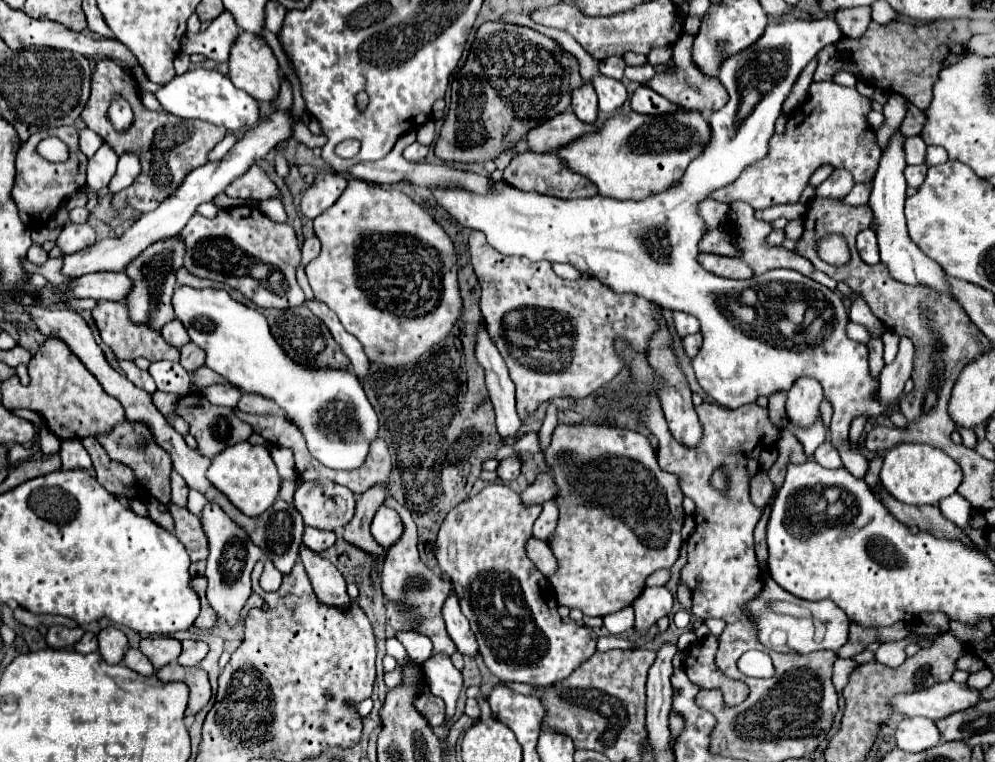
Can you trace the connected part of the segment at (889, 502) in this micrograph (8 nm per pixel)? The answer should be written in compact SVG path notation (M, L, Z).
M879 484L881 492L879 492L879 500L885 504L885 508L889 512L893 512L893 516L901 522L905 522L907 526L919 526L921 530L931 530L937 536L949 536L949 538L961 538L963 542L969 542L969 538L965 534L961 534L961 530L957 530L953 526L953 522L949 522L939 506L909 506L909 504L899 504L893 496L889 496L883 486Z

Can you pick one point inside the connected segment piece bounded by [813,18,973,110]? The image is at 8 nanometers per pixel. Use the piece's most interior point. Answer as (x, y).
(898, 57)

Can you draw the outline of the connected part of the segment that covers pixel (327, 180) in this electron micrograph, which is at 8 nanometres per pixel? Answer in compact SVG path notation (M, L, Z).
M325 174L323 178L317 178L315 184L303 194L301 212L309 218L315 218L325 208L337 202L337 198L343 194L347 184L349 184L347 178L341 174Z

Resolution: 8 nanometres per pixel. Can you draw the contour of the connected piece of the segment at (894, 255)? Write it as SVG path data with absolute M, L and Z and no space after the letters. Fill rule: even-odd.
M895 130L893 136L889 138L887 146L881 152L879 170L875 174L873 190L871 190L871 198L869 198L869 206L877 220L877 242L879 242L879 250L881 250L881 262L885 262L889 266L893 278L897 278L899 282L923 284L923 286L931 286L939 292L949 292L949 286L943 276L943 268L937 262L933 262L929 256L925 256L907 234L905 214L903 214L903 206L905 206L905 198L907 198L907 182L905 182L905 174L903 174L903 170L907 166L905 150L903 150L905 140L907 140L907 136L901 130Z

